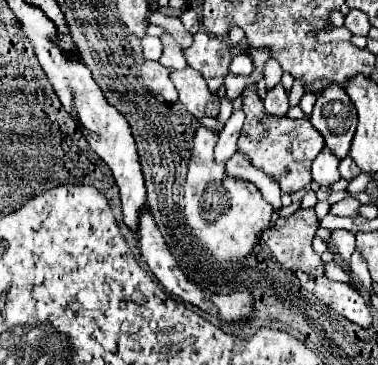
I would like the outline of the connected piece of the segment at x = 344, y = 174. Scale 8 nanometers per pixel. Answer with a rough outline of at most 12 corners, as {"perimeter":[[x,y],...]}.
{"perimeter":[[351,156],[339,164],[341,178],[353,180],[361,170]]}

